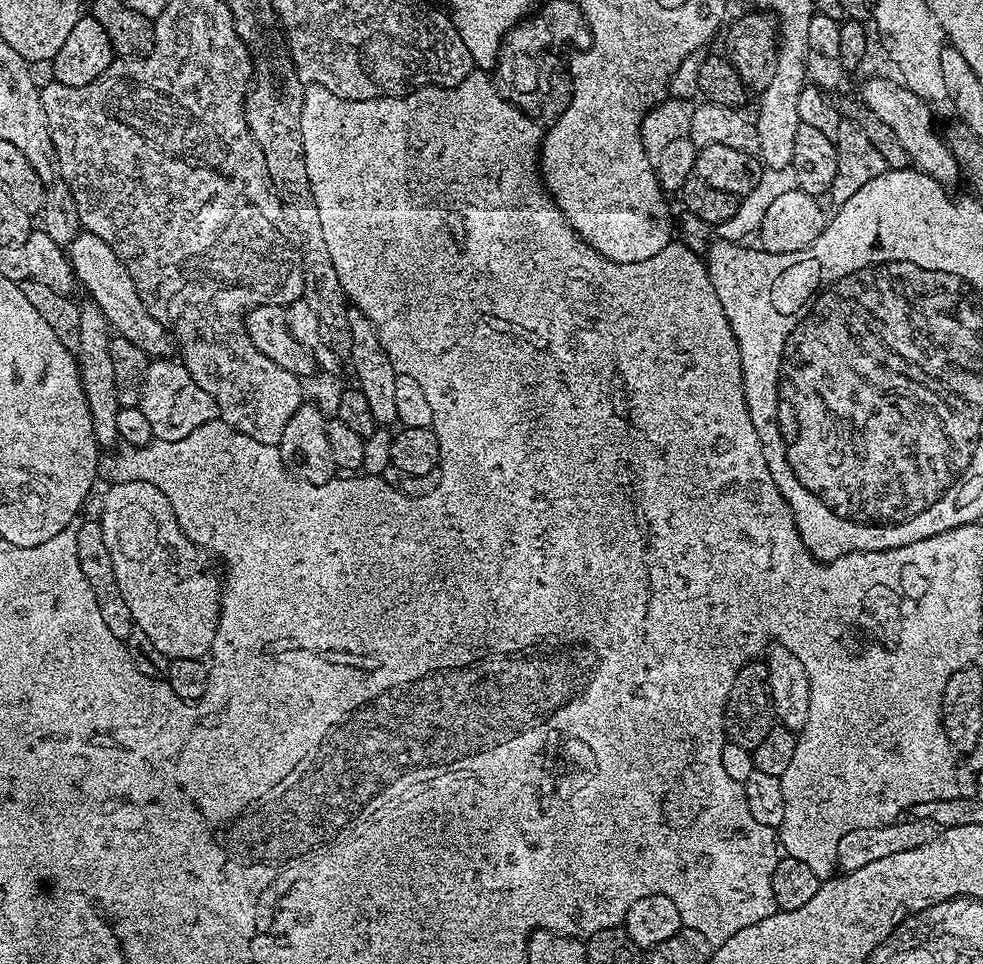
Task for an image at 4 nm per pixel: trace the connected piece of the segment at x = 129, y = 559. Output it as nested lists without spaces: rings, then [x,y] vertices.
[[[130,481],[112,484],[108,489],[100,504],[98,519],[110,562],[114,562],[114,578],[118,578],[118,590],[122,590],[133,625],[140,628],[142,634],[146,634],[146,638],[150,638],[156,649],[162,650],[169,660],[207,657],[212,651],[216,627],[220,625],[221,577],[217,573],[215,576],[212,572],[203,572],[201,553],[178,526],[166,494],[162,494],[157,486],[149,482]]]

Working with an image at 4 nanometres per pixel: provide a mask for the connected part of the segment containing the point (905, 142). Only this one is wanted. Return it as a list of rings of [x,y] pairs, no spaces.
[[[893,80],[866,81],[864,89],[858,93],[859,99],[871,112],[878,114],[878,118],[882,118],[882,122],[886,122],[890,130],[894,130],[898,142],[902,142],[902,150],[906,150],[909,161],[919,171],[934,177],[939,184],[952,186],[956,179],[961,179],[960,163],[957,162],[947,139],[941,133],[940,136],[936,133],[936,124],[932,121],[933,105],[918,98],[918,94],[905,88],[903,83]]]

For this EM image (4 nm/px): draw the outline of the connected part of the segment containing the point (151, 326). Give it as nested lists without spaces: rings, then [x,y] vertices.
[[[81,230],[72,239],[72,243],[67,245],[66,251],[68,260],[72,264],[72,273],[76,276],[79,287],[85,288],[92,295],[89,296],[91,303],[98,305],[103,310],[111,331],[115,335],[126,338],[126,342],[134,342],[134,346],[138,346],[138,350],[142,350],[150,358],[164,358],[171,353],[168,351],[173,351],[172,337],[152,317],[150,310],[146,310],[142,298],[138,298],[134,278],[130,278],[118,254],[114,254],[114,250],[110,250],[110,246],[102,242],[102,238],[98,238],[93,232]]]

